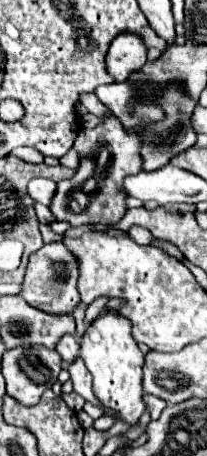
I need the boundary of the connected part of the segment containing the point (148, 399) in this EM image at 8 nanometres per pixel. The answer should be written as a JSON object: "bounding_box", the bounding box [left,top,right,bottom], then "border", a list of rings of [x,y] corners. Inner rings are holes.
{"bounding_box":[145,395,167,419],"border":[[[145,395],[145,403],[147,403],[147,409],[149,409],[149,413],[151,413],[151,419],[159,419],[161,411],[163,411],[165,405],[167,405],[167,403],[163,403],[161,399],[155,399],[153,395]]]}

